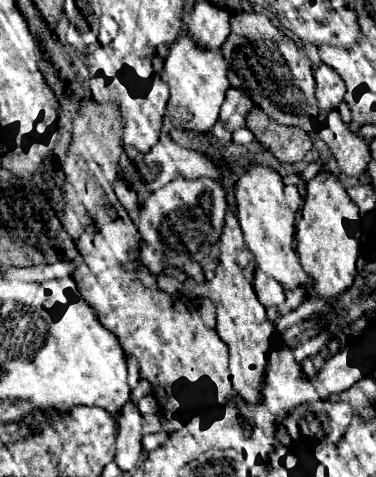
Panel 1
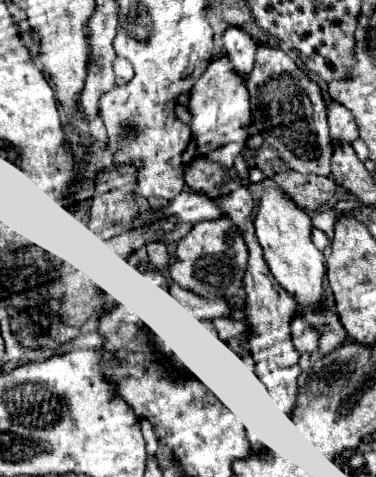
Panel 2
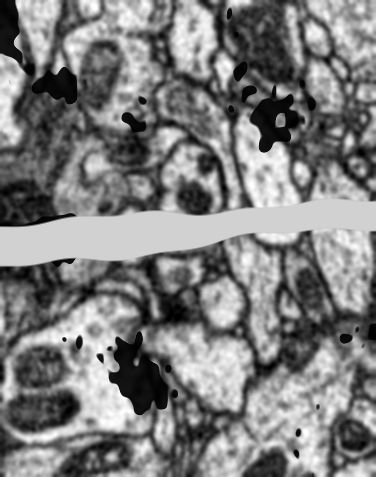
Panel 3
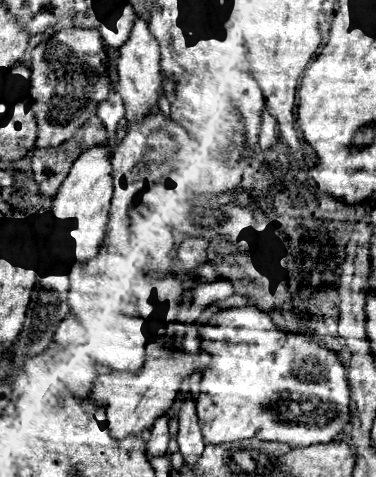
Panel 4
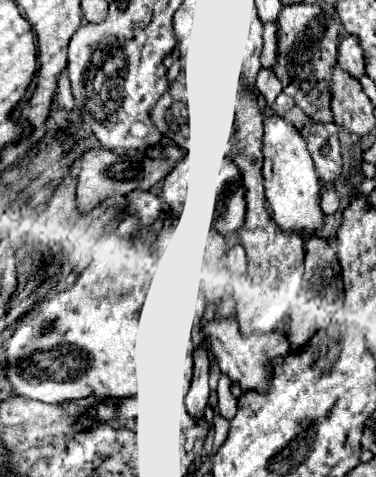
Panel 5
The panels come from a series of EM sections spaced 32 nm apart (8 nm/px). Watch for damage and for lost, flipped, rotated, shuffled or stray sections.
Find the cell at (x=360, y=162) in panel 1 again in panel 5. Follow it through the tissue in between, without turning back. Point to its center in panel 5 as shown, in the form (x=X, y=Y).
(x=353, y=110)

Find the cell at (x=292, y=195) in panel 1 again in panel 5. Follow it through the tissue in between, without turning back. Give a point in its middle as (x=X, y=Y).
(x=330, y=204)

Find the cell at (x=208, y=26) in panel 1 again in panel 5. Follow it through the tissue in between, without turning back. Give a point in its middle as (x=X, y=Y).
(x=269, y=7)

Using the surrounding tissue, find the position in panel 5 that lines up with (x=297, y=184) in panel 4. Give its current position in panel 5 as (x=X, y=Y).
(x=37, y=137)

